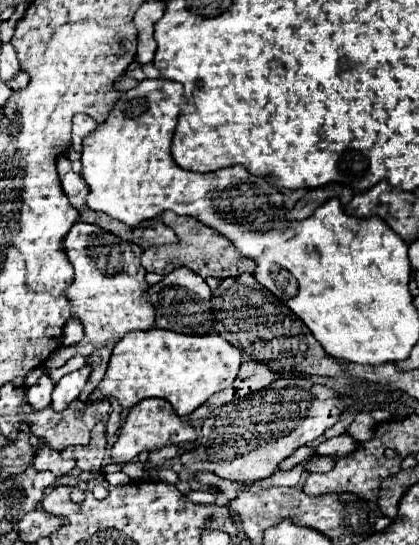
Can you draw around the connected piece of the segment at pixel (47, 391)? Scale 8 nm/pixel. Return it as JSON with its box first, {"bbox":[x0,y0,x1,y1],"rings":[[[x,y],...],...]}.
{"bbox":[27,372,55,408],"rings":[[[43,372],[43,376],[39,378],[39,382],[29,388],[27,400],[35,408],[49,406],[51,404],[51,392],[53,392],[53,388],[55,388],[55,380],[49,376],[49,372]]]}

